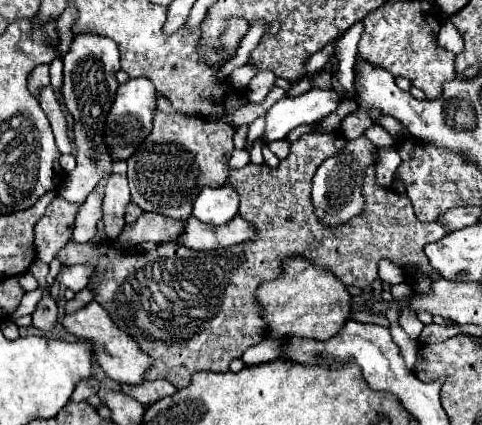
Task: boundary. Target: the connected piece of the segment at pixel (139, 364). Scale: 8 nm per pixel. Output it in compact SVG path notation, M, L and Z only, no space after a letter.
M95 300L89 302L87 306L83 306L81 310L77 310L71 316L65 316L61 322L67 332L71 332L77 338L89 338L89 342L95 342L95 358L99 362L99 366L105 370L105 374L115 380L117 384L127 384L127 386L137 386L141 382L145 382L145 372L147 368L153 364L153 358L143 352L139 348L139 344L127 334L123 332L107 314L107 310L103 310L103 306L99 306Z

